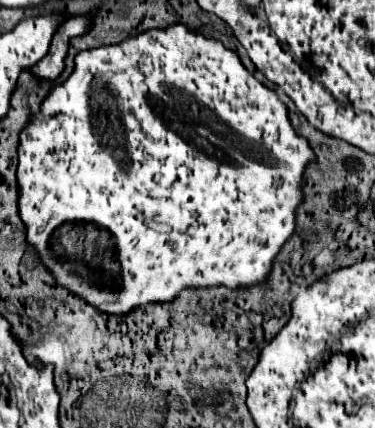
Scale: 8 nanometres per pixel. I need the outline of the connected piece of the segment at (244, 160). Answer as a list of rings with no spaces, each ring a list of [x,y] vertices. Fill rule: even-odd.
[[[170,25],[164,31],[146,31],[142,35],[130,37],[120,45],[80,51],[76,55],[74,73],[66,79],[66,83],[62,83],[62,87],[54,87],[50,91],[42,103],[40,113],[34,115],[30,125],[20,133],[18,157],[22,219],[30,231],[30,245],[36,247],[42,263],[52,271],[62,287],[70,287],[72,293],[80,293],[80,297],[84,297],[102,313],[124,315],[146,303],[172,301],[184,287],[226,285],[236,289],[264,283],[268,271],[272,269],[276,251],[280,251],[282,243],[294,233],[294,211],[302,203],[302,173],[304,167],[312,161],[312,149],[308,143],[304,143],[304,139],[298,139],[294,127],[290,127],[286,105],[276,97],[274,91],[264,87],[252,77],[252,73],[246,71],[234,51],[224,49],[220,41],[204,39],[202,33],[188,31],[184,25]],[[92,87],[104,87],[104,91],[112,95],[112,107],[116,107],[116,115],[120,115],[120,131],[124,131],[124,147],[120,147],[120,151],[116,151],[116,147],[108,147],[108,143],[100,143],[100,135],[96,135]]]

